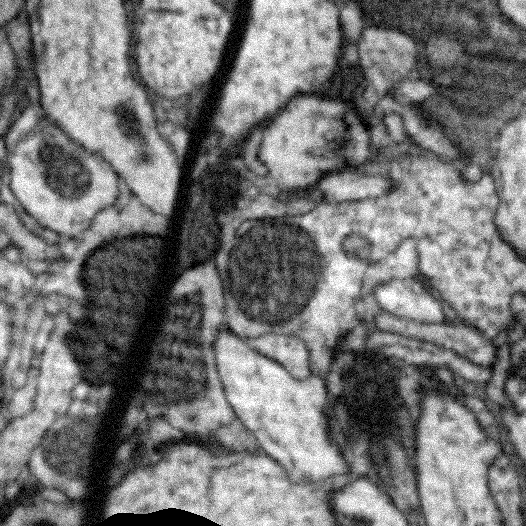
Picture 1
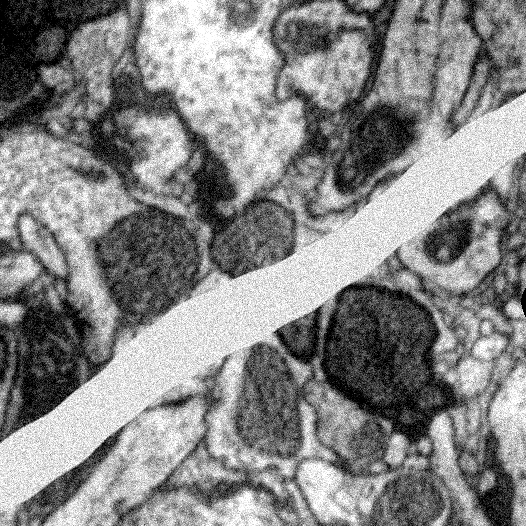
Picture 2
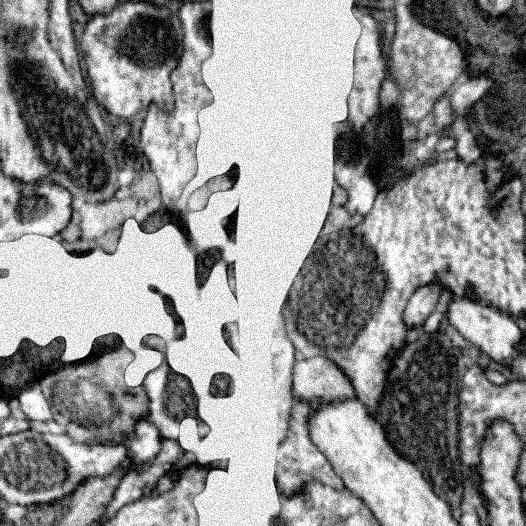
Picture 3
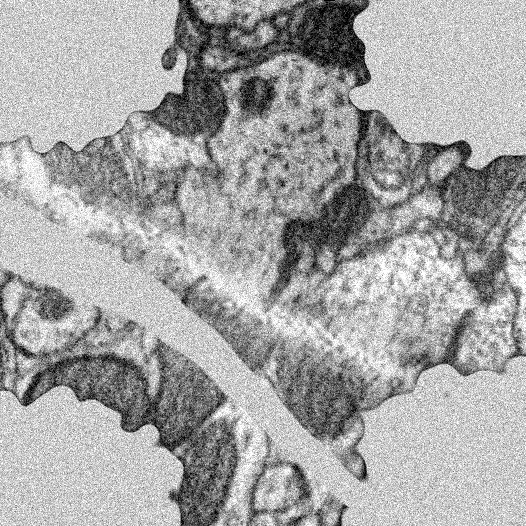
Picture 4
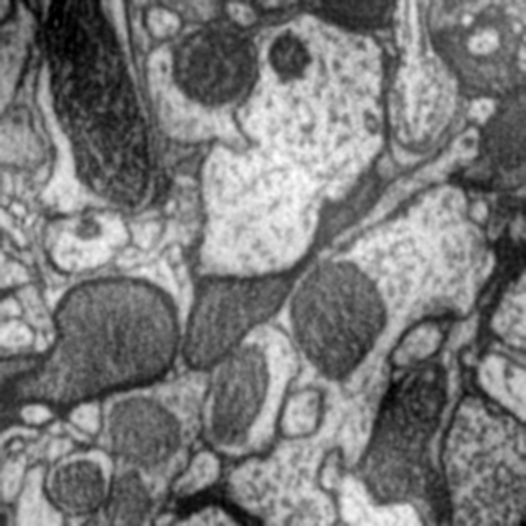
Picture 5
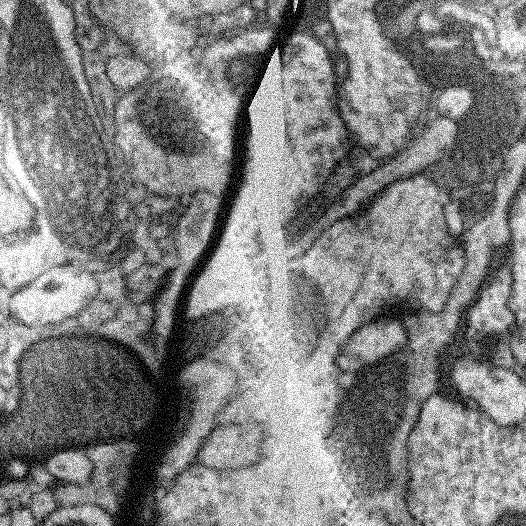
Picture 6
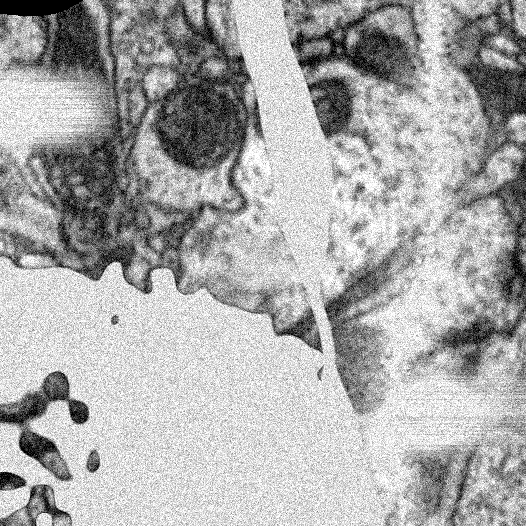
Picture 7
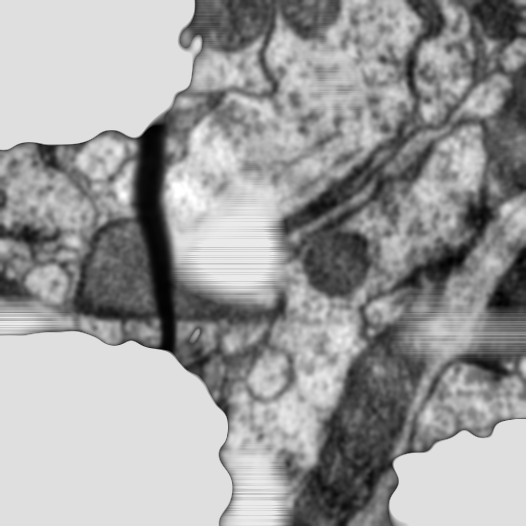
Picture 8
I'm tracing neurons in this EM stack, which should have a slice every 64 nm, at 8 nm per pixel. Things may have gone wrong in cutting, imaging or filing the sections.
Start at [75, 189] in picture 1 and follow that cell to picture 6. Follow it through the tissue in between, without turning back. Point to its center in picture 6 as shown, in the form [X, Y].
[63, 293]

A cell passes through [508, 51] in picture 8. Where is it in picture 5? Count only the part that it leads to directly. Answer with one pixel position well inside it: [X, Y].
[483, 107]

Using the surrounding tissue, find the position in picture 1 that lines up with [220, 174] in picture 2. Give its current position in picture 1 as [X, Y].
[234, 164]

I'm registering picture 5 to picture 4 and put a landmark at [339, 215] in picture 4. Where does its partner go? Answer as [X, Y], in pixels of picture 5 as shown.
[365, 181]

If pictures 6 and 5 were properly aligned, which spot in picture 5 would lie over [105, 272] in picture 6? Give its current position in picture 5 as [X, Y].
[136, 219]

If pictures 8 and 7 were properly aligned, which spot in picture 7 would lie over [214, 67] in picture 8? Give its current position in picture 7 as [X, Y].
[191, 185]

